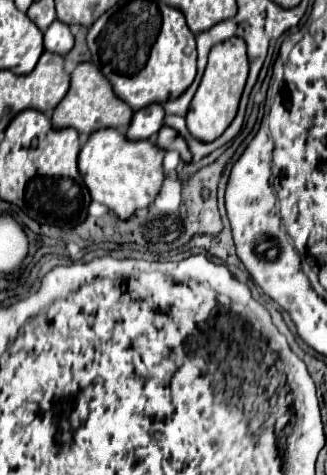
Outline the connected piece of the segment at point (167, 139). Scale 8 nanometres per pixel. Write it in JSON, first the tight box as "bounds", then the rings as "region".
{"bounds":[157,126,191,162],"region":[[[163,126],[159,130],[159,134],[157,134],[157,146],[163,148],[163,150],[175,150],[175,152],[181,154],[181,160],[191,162],[191,152],[187,148],[185,138],[177,130],[173,130],[169,126]]]}

